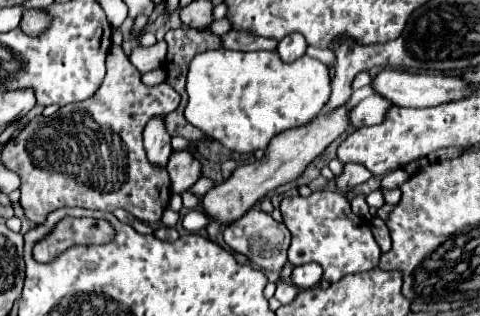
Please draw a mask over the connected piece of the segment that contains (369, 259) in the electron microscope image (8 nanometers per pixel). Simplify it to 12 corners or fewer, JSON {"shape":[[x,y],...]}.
{"shape":[[343,194],[283,198],[289,262],[323,278],[377,268],[381,250]]}

